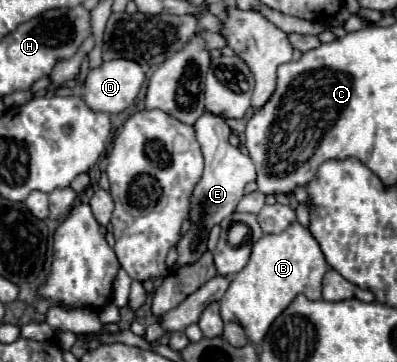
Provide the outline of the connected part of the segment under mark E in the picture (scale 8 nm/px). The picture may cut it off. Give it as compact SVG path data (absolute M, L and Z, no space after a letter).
M206 112L206 114L202 114L198 118L194 128L196 128L196 138L198 138L198 142L202 146L206 168L204 168L202 180L196 184L196 190L194 190L192 202L190 202L190 222L192 222L192 228L178 242L178 260L176 260L174 268L172 268L172 272L198 262L198 258L208 250L206 242L208 242L208 234L210 234L212 226L220 224L222 220L226 220L236 210L238 202L244 196L244 186L248 182L256 180L256 166L254 166L254 162L248 156L244 156L238 148L230 146L228 136L230 136L232 130L228 128L224 118L216 118L214 114Z

